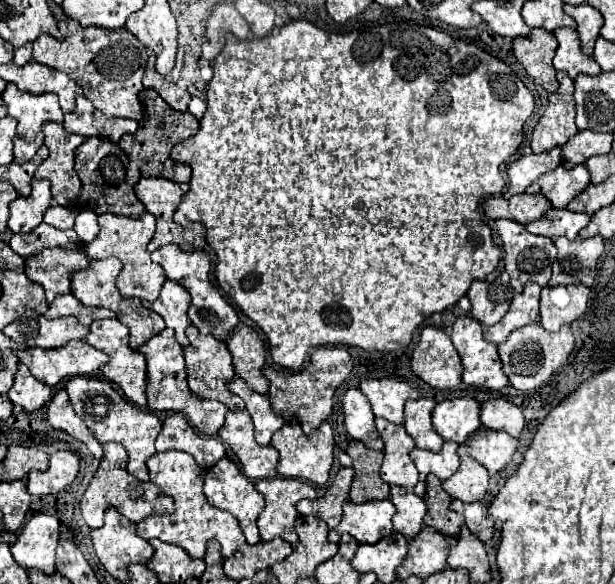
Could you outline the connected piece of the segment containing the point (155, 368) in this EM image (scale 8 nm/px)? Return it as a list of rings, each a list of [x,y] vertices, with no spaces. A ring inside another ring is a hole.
[[[164,328],[158,336],[152,336],[146,344],[136,348],[136,352],[146,356],[146,398],[150,410],[172,410],[182,412],[188,422],[204,436],[214,436],[218,428],[224,424],[224,416],[228,412],[226,404],[214,402],[214,406],[204,406],[208,402],[200,400],[186,384],[186,368],[184,368],[184,354],[182,346],[174,340],[174,332],[170,328]]]

